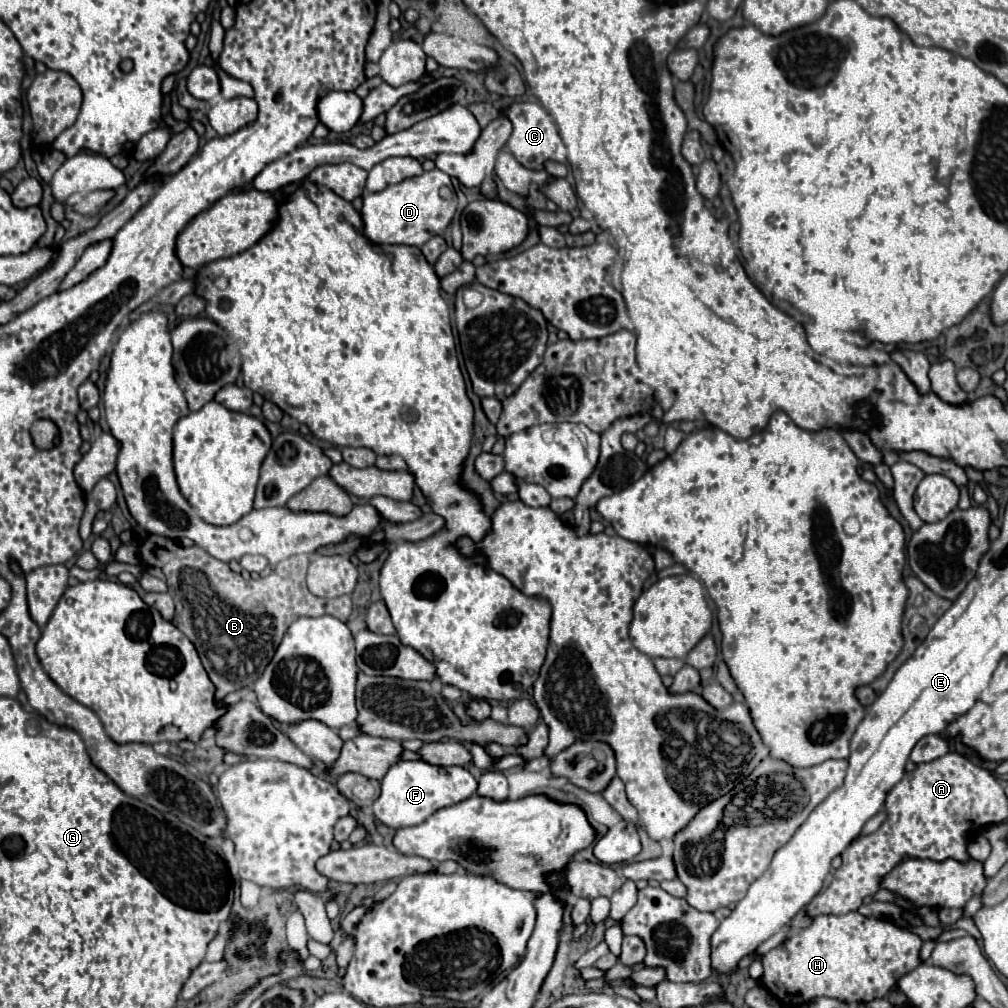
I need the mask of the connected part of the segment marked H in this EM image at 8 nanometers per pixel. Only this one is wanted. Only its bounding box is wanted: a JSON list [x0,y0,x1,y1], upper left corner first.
[761,912,923,1006]

